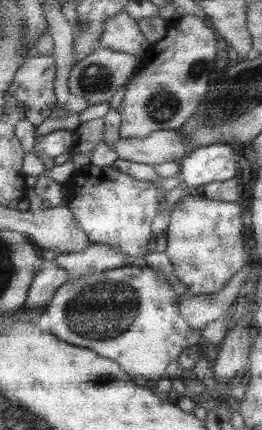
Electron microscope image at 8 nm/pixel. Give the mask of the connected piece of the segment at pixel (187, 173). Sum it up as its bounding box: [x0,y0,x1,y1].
[177,145,237,189]

